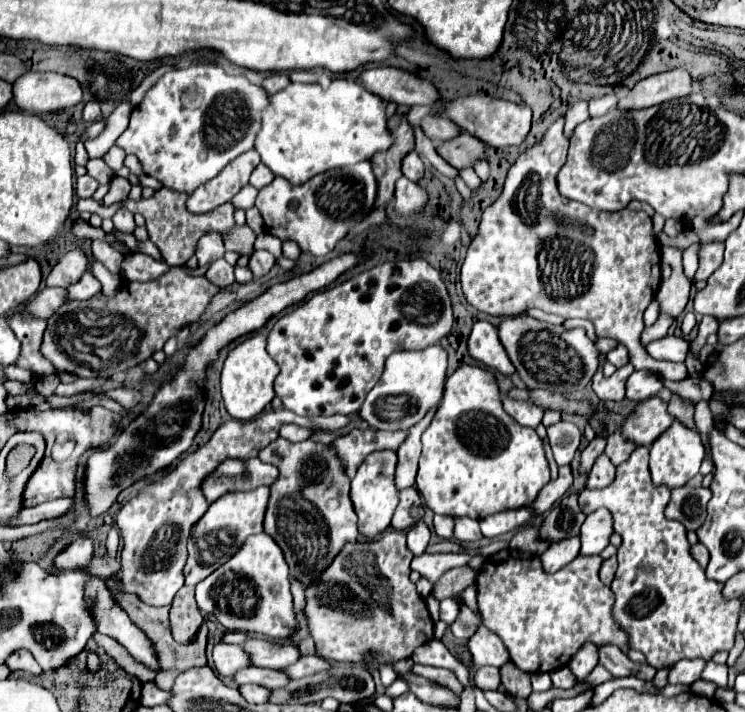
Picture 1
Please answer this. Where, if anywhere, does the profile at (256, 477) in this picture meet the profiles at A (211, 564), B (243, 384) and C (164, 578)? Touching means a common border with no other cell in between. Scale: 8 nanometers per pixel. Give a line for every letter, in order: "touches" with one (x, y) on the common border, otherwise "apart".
A: touches (239, 491)
B: apart
C: touches (215, 468)

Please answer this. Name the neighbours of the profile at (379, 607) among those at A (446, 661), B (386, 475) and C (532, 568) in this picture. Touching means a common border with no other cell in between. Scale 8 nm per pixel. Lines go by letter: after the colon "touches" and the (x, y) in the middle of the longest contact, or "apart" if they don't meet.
A: touches (421, 645)
B: touches (374, 537)
C: apart

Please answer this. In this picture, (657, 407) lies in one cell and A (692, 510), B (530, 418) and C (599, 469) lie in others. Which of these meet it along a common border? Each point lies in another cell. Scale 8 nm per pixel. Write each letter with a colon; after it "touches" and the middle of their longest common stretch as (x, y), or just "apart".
A: apart
B: apart
C: apart

